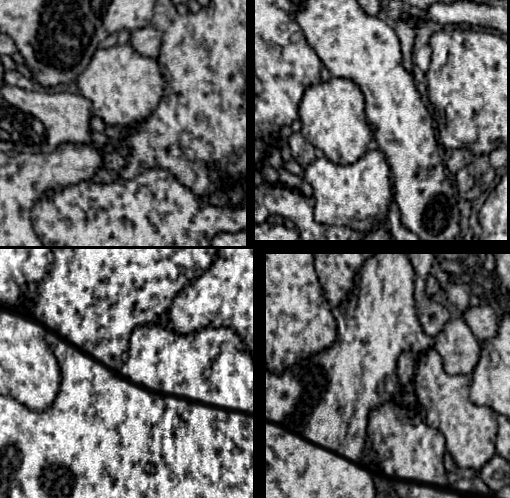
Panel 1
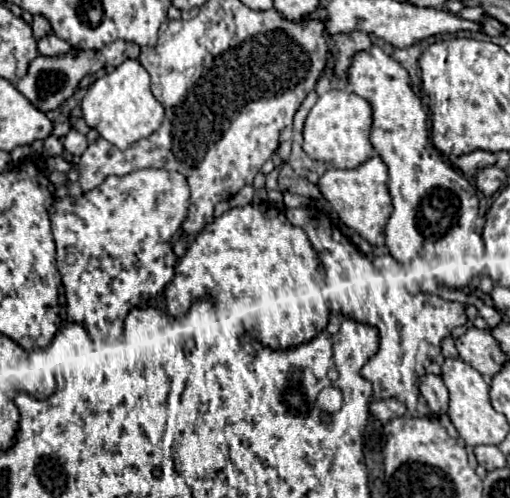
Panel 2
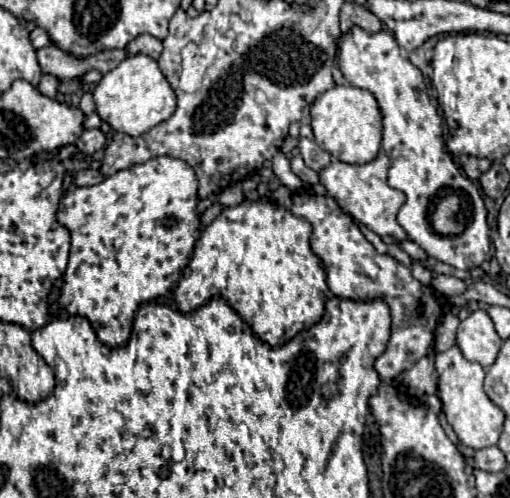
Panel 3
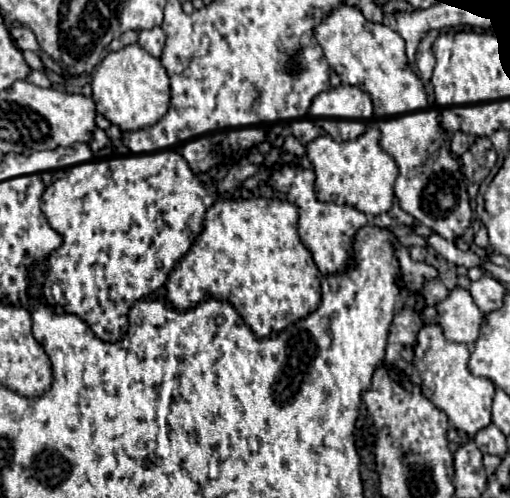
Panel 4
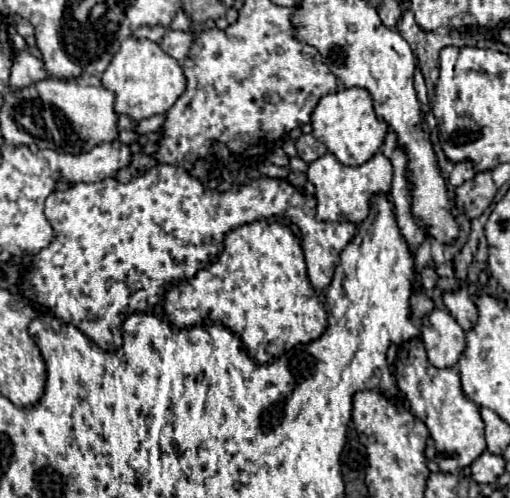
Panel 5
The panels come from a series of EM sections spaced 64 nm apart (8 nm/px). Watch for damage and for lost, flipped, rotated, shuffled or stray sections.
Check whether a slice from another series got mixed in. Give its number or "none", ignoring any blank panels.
none

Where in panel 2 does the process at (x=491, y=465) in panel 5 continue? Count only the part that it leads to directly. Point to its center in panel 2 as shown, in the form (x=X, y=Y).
(x=491, y=457)

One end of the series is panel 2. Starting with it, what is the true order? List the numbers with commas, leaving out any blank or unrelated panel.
2, 3, 4, 1, 5

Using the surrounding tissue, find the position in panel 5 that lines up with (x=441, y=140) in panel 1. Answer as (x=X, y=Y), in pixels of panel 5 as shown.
(x=448, y=152)

